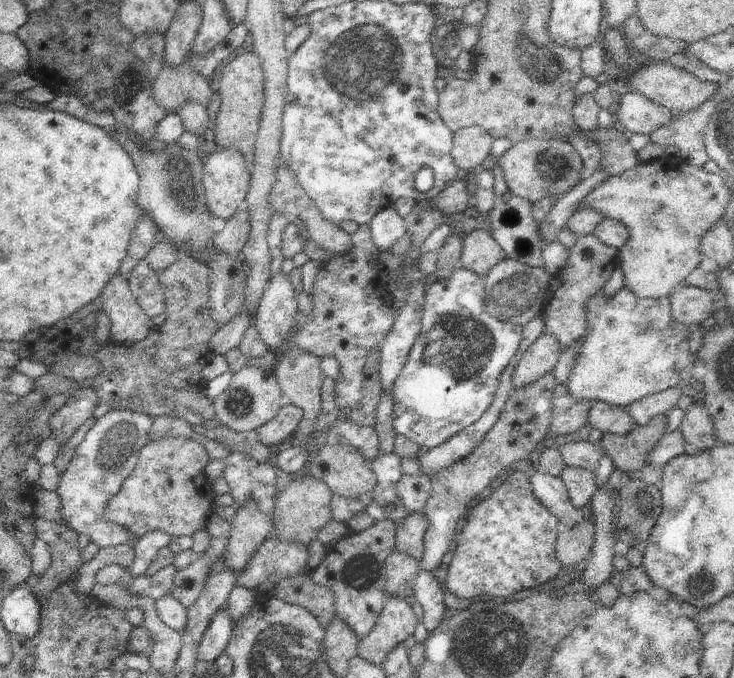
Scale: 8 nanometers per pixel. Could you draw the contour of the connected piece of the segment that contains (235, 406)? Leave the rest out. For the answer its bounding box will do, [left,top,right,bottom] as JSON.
[212,365,285,432]

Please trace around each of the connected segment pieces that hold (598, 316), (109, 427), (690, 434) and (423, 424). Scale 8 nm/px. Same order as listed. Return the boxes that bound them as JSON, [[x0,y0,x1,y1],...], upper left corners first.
[[567,285,690,408],[55,409,153,549],[679,404,718,451],[391,267,522,449]]

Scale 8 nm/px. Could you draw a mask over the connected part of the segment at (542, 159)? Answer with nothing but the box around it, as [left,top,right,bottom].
[499,139,583,204]

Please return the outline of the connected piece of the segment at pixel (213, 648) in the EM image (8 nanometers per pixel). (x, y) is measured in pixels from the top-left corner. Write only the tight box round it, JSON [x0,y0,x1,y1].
[197,608,232,662]

